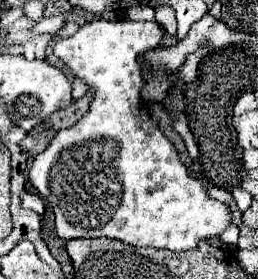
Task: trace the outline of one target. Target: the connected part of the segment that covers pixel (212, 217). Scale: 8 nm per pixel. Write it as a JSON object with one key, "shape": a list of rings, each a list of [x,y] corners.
{"shape":[[[95,20],[81,26],[77,34],[57,40],[53,46],[55,58],[59,58],[73,78],[89,84],[89,92],[93,92],[89,112],[71,128],[59,130],[51,144],[33,158],[29,168],[29,182],[53,208],[55,232],[63,240],[107,236],[129,246],[191,250],[199,240],[219,236],[231,224],[229,208],[219,200],[207,198],[199,180],[189,176],[171,140],[159,130],[147,104],[141,100],[143,78],[139,56],[153,50],[161,36],[163,30],[157,22]]]}

